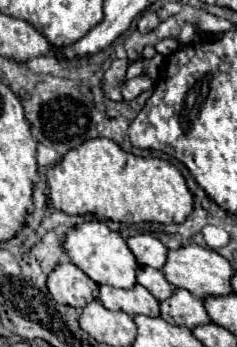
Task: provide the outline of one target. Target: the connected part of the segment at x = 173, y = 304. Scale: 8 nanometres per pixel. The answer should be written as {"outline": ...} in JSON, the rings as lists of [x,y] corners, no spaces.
{"outline":[[[175,288],[171,298],[161,300],[159,308],[161,308],[161,318],[165,322],[187,326],[189,330],[211,322],[207,310],[203,308],[203,302],[195,298],[191,292],[181,290],[181,288]]]}

